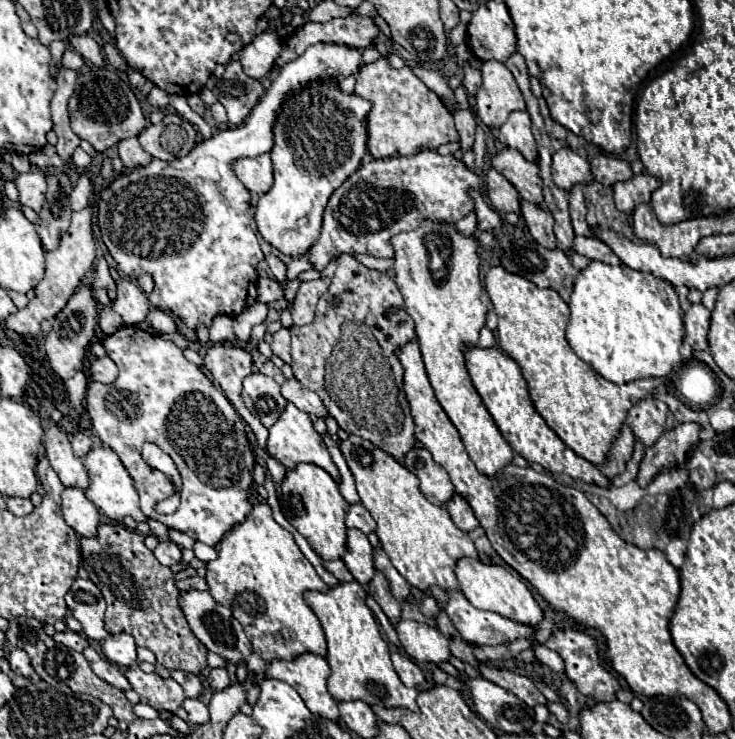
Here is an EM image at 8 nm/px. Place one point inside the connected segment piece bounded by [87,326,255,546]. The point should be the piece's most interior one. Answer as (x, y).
(159, 396)

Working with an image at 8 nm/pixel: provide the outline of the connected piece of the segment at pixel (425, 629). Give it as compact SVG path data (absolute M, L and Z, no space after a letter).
M401 620L395 630L405 652L417 662L439 664L451 660L449 640L437 628L419 624L415 620Z

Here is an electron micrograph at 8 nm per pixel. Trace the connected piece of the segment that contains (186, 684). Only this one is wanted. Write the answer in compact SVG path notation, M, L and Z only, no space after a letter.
M175 670L175 672L171 672L171 678L185 690L187 698L197 698L201 694L201 690L203 690L201 680L195 674L189 674L189 672L183 672L183 670Z

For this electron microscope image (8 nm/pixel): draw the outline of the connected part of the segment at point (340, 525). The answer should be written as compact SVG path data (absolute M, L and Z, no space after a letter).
M299 464L293 470L287 472L281 494L279 494L281 510L291 526L295 526L311 544L311 548L323 558L323 560L339 560L345 554L345 514L349 510L349 504L341 496L335 480L319 466L315 464Z

